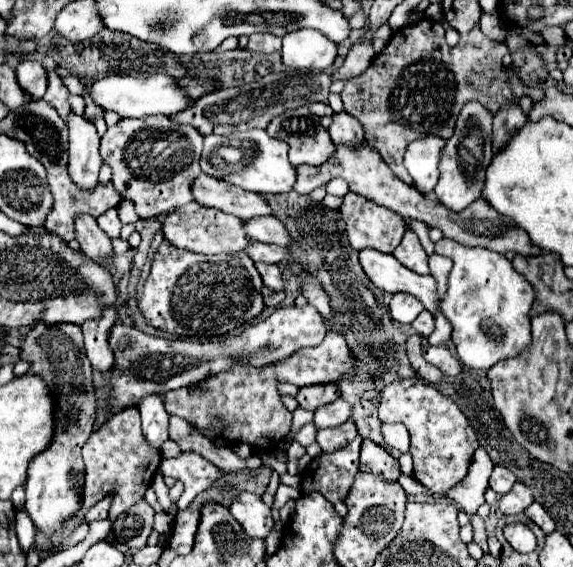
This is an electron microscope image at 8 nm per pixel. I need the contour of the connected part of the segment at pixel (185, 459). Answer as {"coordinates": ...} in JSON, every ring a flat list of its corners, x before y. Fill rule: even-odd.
{"coordinates":[[181,451,173,459,163,459,159,471,169,471,173,479,179,479,185,485,185,491,177,503,179,509,185,509,201,491,207,491,225,475,223,469,193,451]]}

